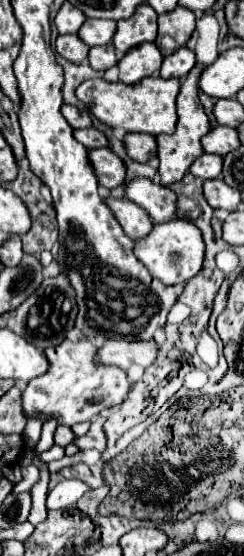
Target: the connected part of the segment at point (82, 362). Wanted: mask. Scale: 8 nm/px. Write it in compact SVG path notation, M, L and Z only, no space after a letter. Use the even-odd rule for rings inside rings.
M64 339L60 345L48 347L44 355L50 361L50 369L48 373L32 379L24 389L22 395L24 413L36 415L42 421L54 417L60 425L72 427L76 423L90 421L102 409L120 405L132 387L126 377L126 371L116 365L96 363L96 351L98 347L88 339L80 339L80 341Z

